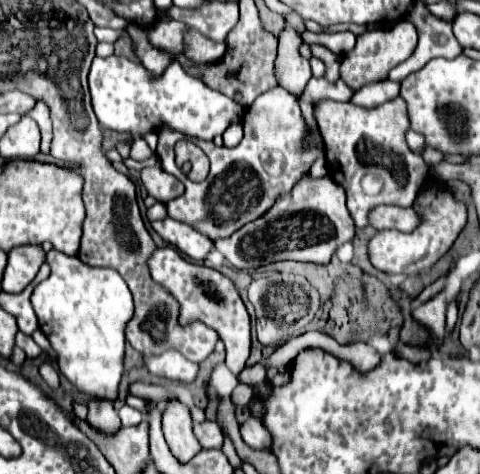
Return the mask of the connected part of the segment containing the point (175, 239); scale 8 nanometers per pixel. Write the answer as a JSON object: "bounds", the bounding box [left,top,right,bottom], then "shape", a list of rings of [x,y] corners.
{"bounds":[152,216,214,262],"shape":[[[170,216],[164,220],[152,222],[152,228],[166,242],[170,242],[174,248],[178,248],[182,254],[190,256],[196,262],[202,262],[214,248],[214,242],[206,234],[198,234],[198,230],[192,228],[190,224],[184,224]]]}

